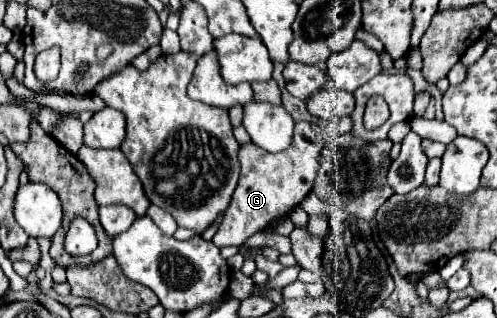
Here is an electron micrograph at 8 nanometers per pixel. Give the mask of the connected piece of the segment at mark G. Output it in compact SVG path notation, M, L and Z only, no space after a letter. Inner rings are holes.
M298 122L294 126L294 142L284 152L272 154L254 146L252 142L240 148L240 180L232 194L232 202L224 214L224 222L214 234L216 246L240 246L248 236L262 232L268 224L284 218L304 196L312 190L318 172L318 158L324 146L320 128L310 122Z

